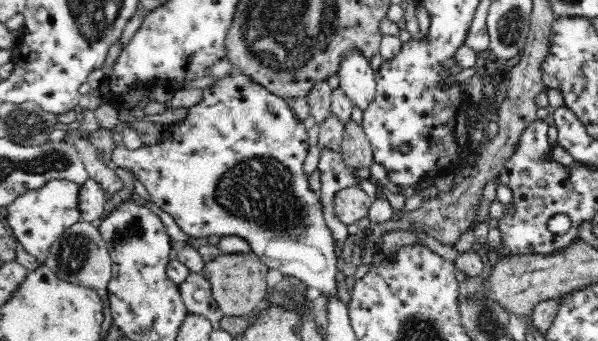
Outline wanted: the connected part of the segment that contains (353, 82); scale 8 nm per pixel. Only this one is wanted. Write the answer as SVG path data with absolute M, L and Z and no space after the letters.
M359 51L350 53L339 65L337 77L346 98L363 112L376 97L376 77L370 63Z

